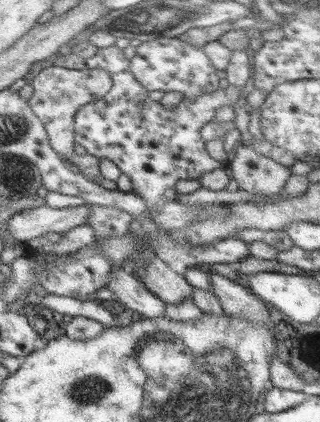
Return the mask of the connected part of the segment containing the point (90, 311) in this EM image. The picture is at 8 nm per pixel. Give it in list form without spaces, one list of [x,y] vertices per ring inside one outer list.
[[[45,294],[43,299],[40,300],[42,305],[47,309],[57,311],[59,315],[67,315],[69,317],[85,317],[97,321],[103,325],[104,329],[111,329],[111,327],[118,327],[115,322],[115,316],[107,309],[97,305],[98,301],[91,300],[78,300],[74,297],[65,297],[57,294]]]

